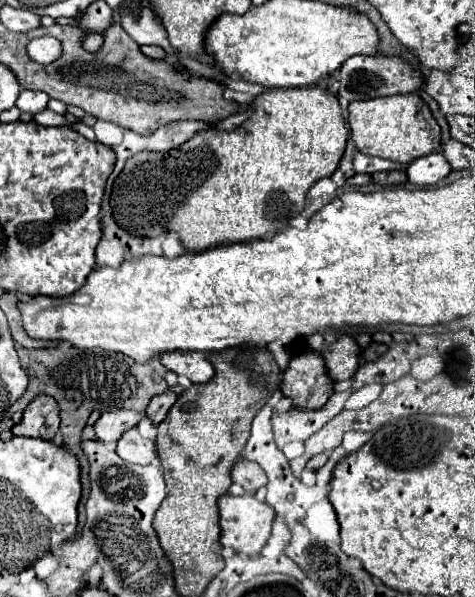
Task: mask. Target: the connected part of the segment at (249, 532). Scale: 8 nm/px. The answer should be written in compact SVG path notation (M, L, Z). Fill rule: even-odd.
M223 495L219 499L219 513L221 513L221 545L231 547L237 553L243 555L259 555L261 549L265 547L267 539L271 537L271 523L275 519L275 511L259 501L255 495L245 495L245 497L235 497L235 495Z

